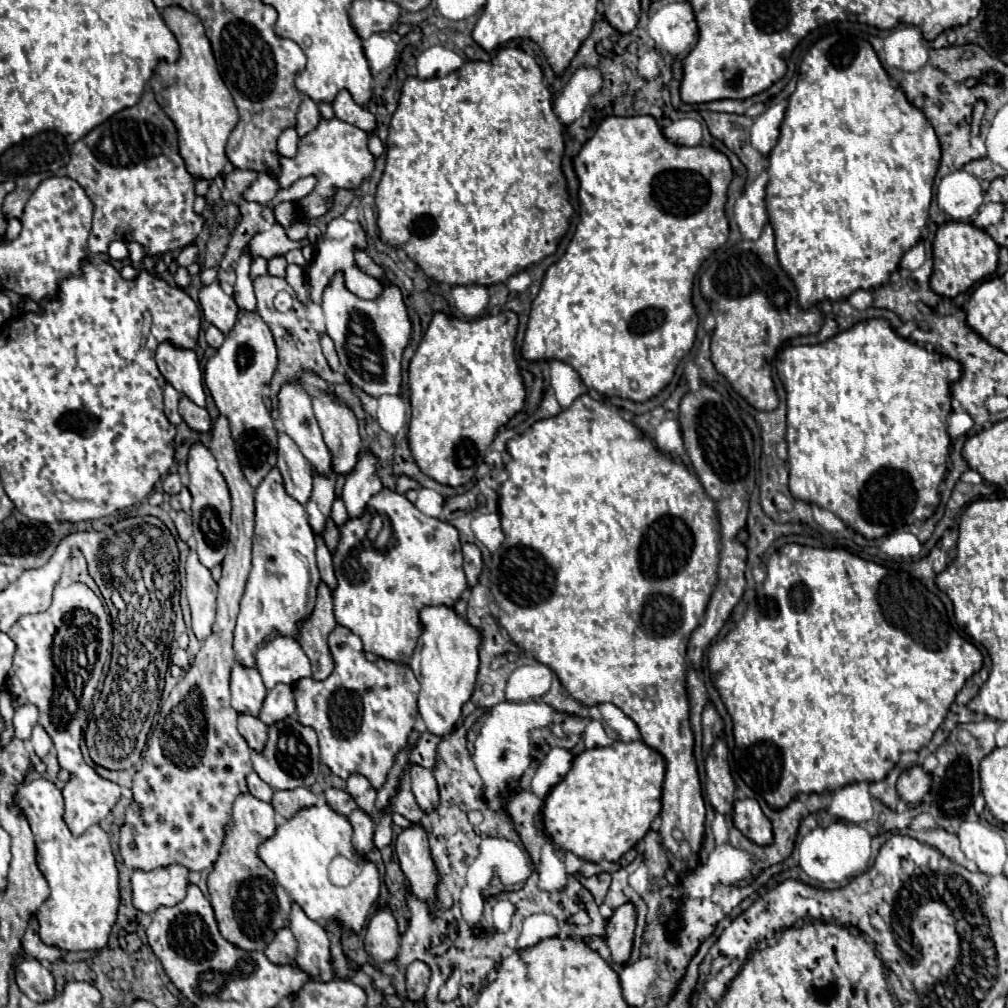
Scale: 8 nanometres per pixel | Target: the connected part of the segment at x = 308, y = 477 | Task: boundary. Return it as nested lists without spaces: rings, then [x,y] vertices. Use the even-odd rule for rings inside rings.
[[[277,432],[277,438],[279,438],[277,468],[281,470],[285,488],[297,502],[307,504],[311,488],[313,488],[311,468],[309,468],[305,456],[301,454],[299,446],[285,432]]]

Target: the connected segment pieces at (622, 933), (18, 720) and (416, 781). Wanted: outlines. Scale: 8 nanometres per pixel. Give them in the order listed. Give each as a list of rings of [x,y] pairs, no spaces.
[[[631,904],[619,906],[607,922],[605,942],[611,950],[611,958],[617,964],[625,964],[631,954],[635,932],[635,910]]]
[[[33,704],[19,706],[19,708],[15,710],[15,716],[13,716],[15,736],[17,736],[19,740],[29,740],[29,738],[31,738],[31,730],[33,730],[33,726],[37,724],[37,718],[39,718],[37,706],[33,706]]]
[[[409,766],[409,774],[411,774],[411,788],[415,794],[417,804],[421,806],[423,812],[431,812],[437,808],[439,804],[439,790],[437,790],[437,782],[431,770],[425,770],[423,766]]]

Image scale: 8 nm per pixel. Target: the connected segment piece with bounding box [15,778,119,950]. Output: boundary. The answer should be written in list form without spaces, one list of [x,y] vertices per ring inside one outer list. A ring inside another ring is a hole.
[[[45,778],[21,784],[19,792],[15,796],[15,802],[25,812],[29,826],[35,834],[37,862],[39,862],[39,868],[51,888],[49,898],[37,910],[41,940],[45,944],[57,946],[61,950],[101,950],[107,944],[107,938],[117,920],[117,908],[119,908],[119,874],[115,868],[115,858],[111,852],[107,832],[97,824],[97,826],[91,826],[81,836],[73,836],[63,820],[61,790]]]

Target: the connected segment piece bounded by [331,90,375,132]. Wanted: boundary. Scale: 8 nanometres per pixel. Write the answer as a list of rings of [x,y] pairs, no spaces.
[[[341,90],[331,106],[333,106],[335,116],[339,120],[355,124],[355,126],[359,126],[359,128],[363,128],[367,132],[371,132],[375,128],[375,116],[367,108],[357,104],[347,90]]]

